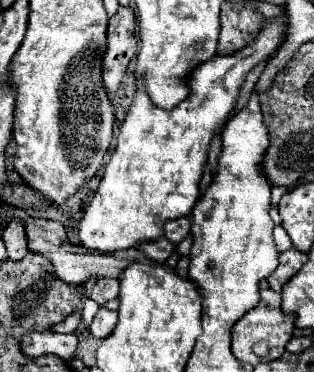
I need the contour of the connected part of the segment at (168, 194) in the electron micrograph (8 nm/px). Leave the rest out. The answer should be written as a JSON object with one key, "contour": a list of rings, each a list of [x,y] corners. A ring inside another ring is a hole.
{"contour":[[[268,19],[266,27],[260,31],[260,35],[256,37],[252,45],[244,47],[236,55],[230,55],[230,57],[214,55],[212,61],[202,63],[196,69],[196,73],[192,73],[190,77],[190,97],[182,101],[178,107],[174,107],[172,111],[156,109],[156,105],[152,105],[152,101],[144,93],[142,81],[136,83],[134,103],[124,123],[120,125],[116,151],[112,153],[110,163],[104,169],[104,177],[100,181],[98,193],[94,195],[92,203],[84,211],[84,217],[80,219],[80,225],[78,225],[80,247],[88,251],[100,251],[100,253],[114,253],[114,251],[138,247],[138,243],[160,239],[164,235],[166,221],[190,215],[192,207],[200,199],[200,179],[202,179],[202,169],[208,159],[208,145],[210,145],[212,135],[220,131],[224,123],[228,121],[236,105],[236,97],[240,93],[240,85],[244,83],[246,73],[254,65],[264,61],[278,47],[284,31],[286,31],[286,23],[278,19]]]}

